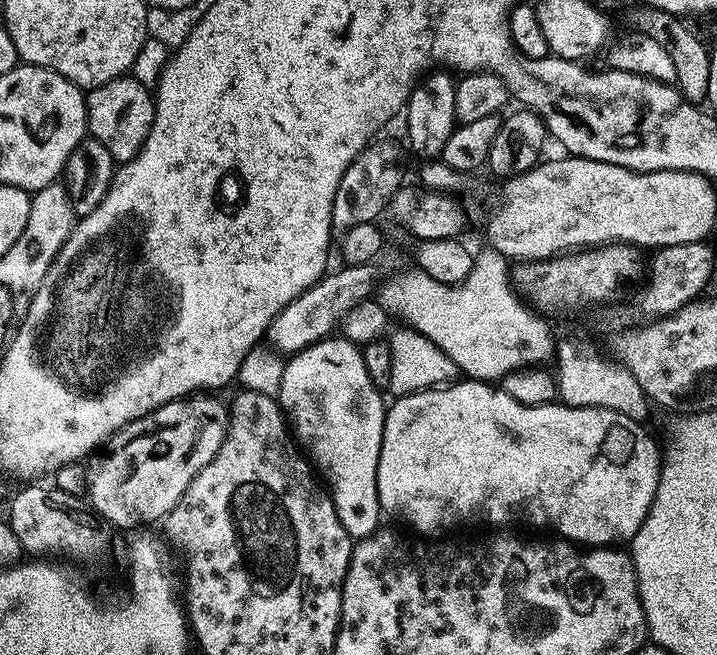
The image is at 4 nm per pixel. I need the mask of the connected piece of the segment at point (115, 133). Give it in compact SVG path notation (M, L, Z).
M125 74L91 89L86 96L88 109L87 131L91 139L102 142L110 150L113 161L133 160L143 146L142 138L147 138L152 129L156 101L150 88L143 85L131 74Z

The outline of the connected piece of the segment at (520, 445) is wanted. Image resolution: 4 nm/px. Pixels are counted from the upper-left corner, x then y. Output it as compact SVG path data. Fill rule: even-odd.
M471 378L461 379L459 382L453 382L447 386L438 388L430 388L423 392L412 392L408 396L402 396L391 401L390 407L384 414L384 433L382 434L382 446L380 447L380 457L378 458L378 470L376 471L376 497L380 499L381 509L385 513L397 512L402 519L408 524L413 524L414 527L420 531L420 534L428 534L424 532L436 532L439 528L448 528L451 524L460 524L463 520L468 520L471 516L476 516L479 512L489 512L492 516L502 516L511 508L520 508L525 504L526 507L532 508L532 512L544 524L553 524L557 528L559 535L573 542L577 542L582 546L616 546L624 540L624 542L631 541L632 537L636 535L636 531L642 526L642 522L646 518L646 514L650 510L653 498L656 497L656 487L660 481L660 469L662 467L662 452L656 444L652 441L650 433L644 429L645 425L634 418L626 418L626 414L618 414L609 408L569 408L563 402L553 402L549 404L540 405L523 405L522 402L516 401L510 394L504 392L499 387L493 386L488 382L481 382Z

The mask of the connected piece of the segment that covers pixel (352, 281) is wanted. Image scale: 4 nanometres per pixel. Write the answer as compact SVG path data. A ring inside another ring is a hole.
M354 264L341 267L341 272L329 271L327 275L316 281L311 288L307 288L294 302L286 307L273 318L268 325L266 338L273 347L284 354L295 354L308 347L309 344L317 344L325 339L332 327L341 323L355 304L369 299L372 288L372 268ZM332 272L332 273L331 273Z

